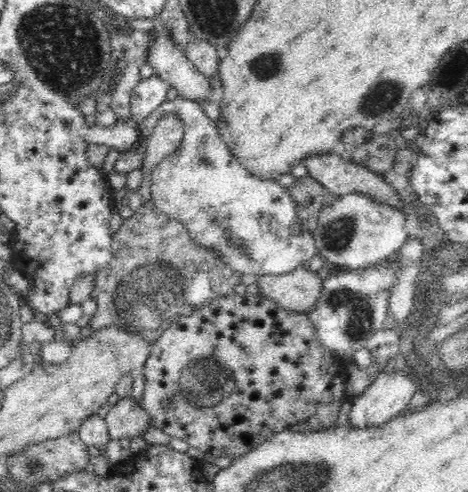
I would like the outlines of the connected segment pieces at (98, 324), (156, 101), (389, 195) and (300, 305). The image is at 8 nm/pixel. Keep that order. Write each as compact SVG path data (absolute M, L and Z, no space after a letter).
M151 200L146 202L145 205L142 204L140 208L135 210L134 214L128 220L125 220L122 223L118 231L113 234L111 247L112 256L110 258L110 262L108 262L104 270L100 270L96 274L94 288L91 292L91 297L97 302L97 311L89 321L89 327L92 333L106 329L108 326L119 326L120 329L126 329L130 332L142 332L144 329L154 330L154 334L152 334L152 336L155 336L157 339L164 331L164 328L157 325L157 317L160 317L161 319L170 319L170 322L168 322L168 324L170 324L178 317L190 315L196 309L199 309L201 306L214 300L214 298L224 297L230 294L234 286L240 283L240 277L242 276L242 274L229 270L228 265L217 255L215 250L209 250L209 248L204 248L203 246L196 244L196 242L190 238L188 229L181 222L174 220L171 216L167 216L167 214L159 212Z
M156 75L138 82L131 92L131 118L137 124L141 123L153 110L160 108L162 102L167 100L168 87L168 83Z
M338 151L316 154L316 156L310 156L310 158L302 160L302 163L308 169L310 176L320 182L335 197L350 194L351 192L362 193L376 199L376 201L382 201L386 205L396 207L405 214L406 205L400 200L400 195L386 183L383 177L380 177L380 173L374 173L362 164L341 159Z
M300 266L288 274L260 276L257 285L259 294L273 298L282 308L307 313L317 305L323 280L316 271Z

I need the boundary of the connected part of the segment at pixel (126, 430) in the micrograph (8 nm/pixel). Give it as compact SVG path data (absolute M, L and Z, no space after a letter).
M132 396L128 399L120 399L105 418L110 438L132 440L141 437L148 426L153 426L149 416L142 409L142 400L135 402Z

